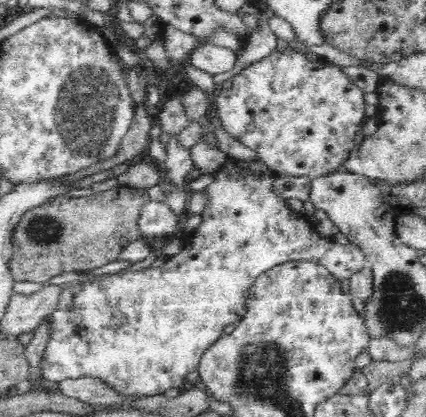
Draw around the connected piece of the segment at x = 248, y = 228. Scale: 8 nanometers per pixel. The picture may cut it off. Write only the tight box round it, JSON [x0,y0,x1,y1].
[41,156,371,397]

